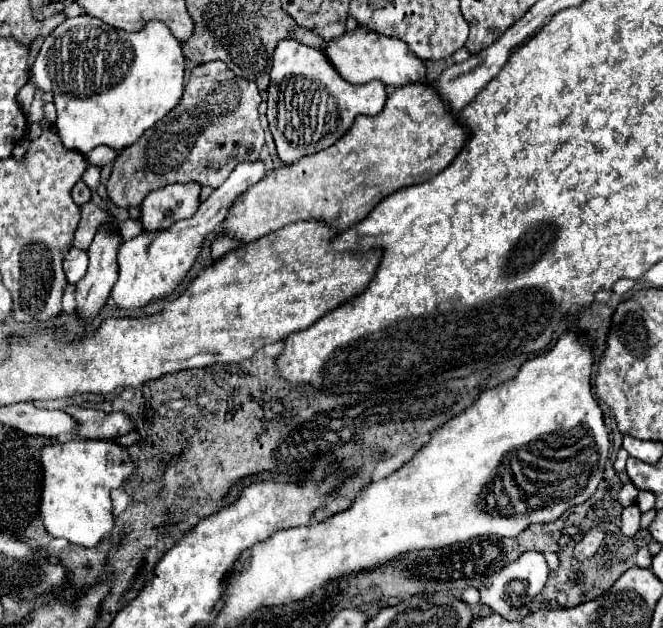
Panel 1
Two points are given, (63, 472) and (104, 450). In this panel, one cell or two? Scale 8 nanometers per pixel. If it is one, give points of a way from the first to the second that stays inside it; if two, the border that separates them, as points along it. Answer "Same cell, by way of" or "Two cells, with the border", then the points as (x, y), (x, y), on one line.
Same cell, by way of (70, 465), (83, 461)

